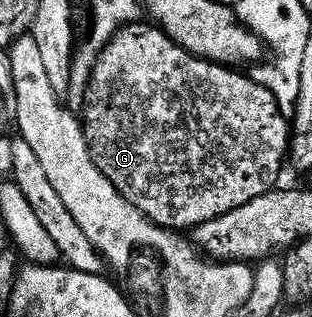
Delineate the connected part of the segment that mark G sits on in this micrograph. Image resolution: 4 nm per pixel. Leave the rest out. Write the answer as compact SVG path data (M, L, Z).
M146 21L127 23L125 27L119 27L117 33L110 38L110 42L99 53L98 60L92 64L84 102L81 104L83 105L82 111L80 110L82 133L86 138L92 161L96 169L100 169L100 173L104 173L108 181L112 181L112 185L118 192L158 227L179 233L199 227L202 223L212 221L216 217L232 213L237 207L248 205L248 201L260 197L277 184L274 182L277 181L278 174L282 171L282 162L285 164L288 159L292 134L291 124L287 116L283 115L281 109L278 108L278 102L273 93L264 85L256 82L253 77L246 76L245 79L238 71L241 70L231 69L220 63L211 63L208 59L199 59L197 55L185 51L179 43L173 43L157 26Z

